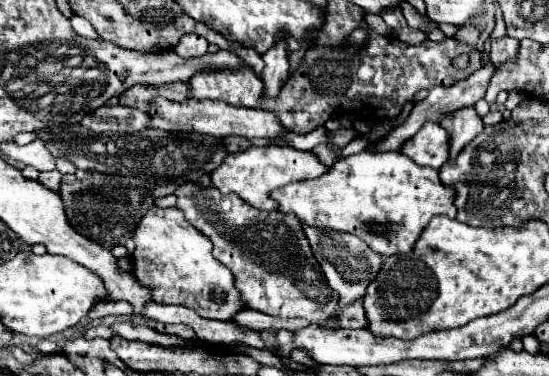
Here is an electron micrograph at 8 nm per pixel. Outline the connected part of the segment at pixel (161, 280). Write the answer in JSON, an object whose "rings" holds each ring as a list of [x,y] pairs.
{"rings":[[[148,209],[134,231],[134,241],[134,277],[140,285],[150,289],[152,301],[162,305],[182,305],[204,319],[218,321],[232,321],[232,317],[244,309],[232,271],[212,257],[210,241],[186,223],[178,209]]]}

